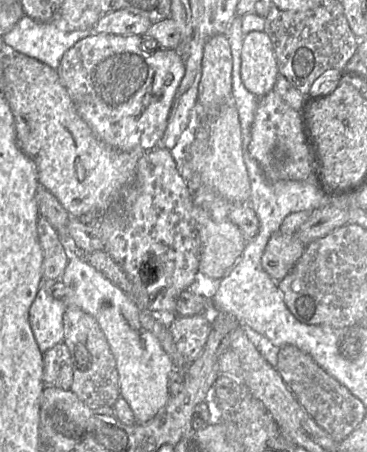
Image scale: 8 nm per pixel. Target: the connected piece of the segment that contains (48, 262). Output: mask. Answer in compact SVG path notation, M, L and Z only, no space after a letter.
M44 216L38 217L37 234L43 251L42 279L61 280L70 254L74 252L62 246L57 232Z

